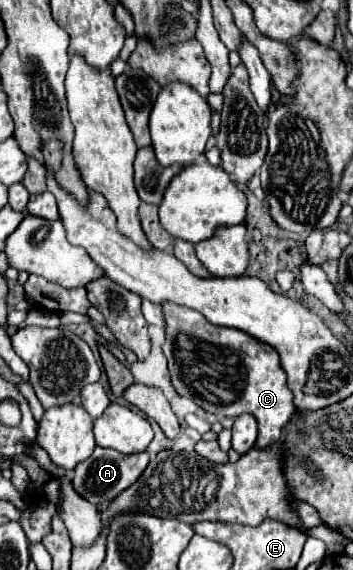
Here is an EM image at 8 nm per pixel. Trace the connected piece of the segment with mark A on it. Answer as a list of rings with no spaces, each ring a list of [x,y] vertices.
[[[96,446],[94,454],[74,468],[72,484],[74,484],[76,492],[80,492],[80,496],[84,496],[88,502],[100,506],[100,504],[114,500],[116,494],[120,494],[124,488],[134,484],[134,480],[138,480],[140,472],[144,472],[146,466],[148,466],[148,452],[138,452],[138,454],[126,456],[126,454],[114,452],[110,448]]]

